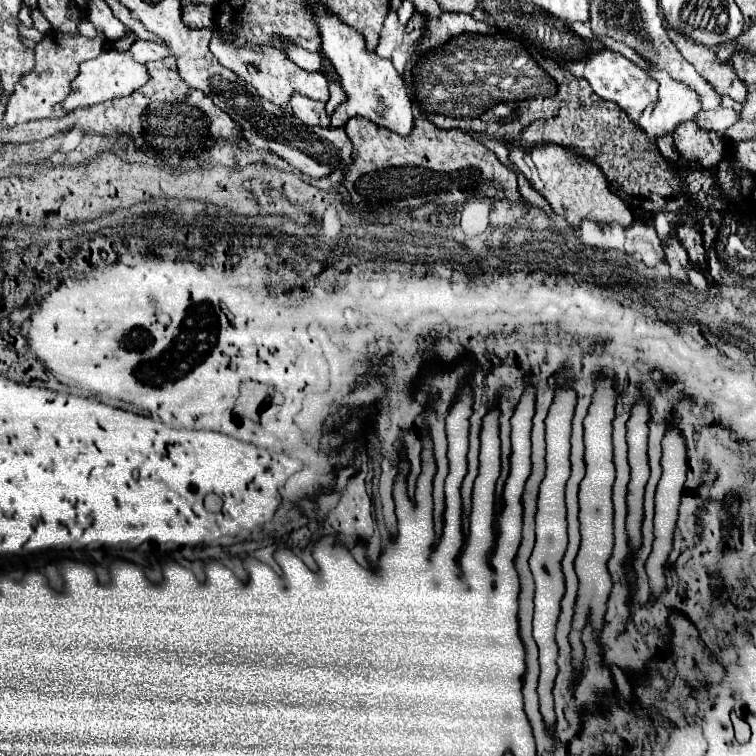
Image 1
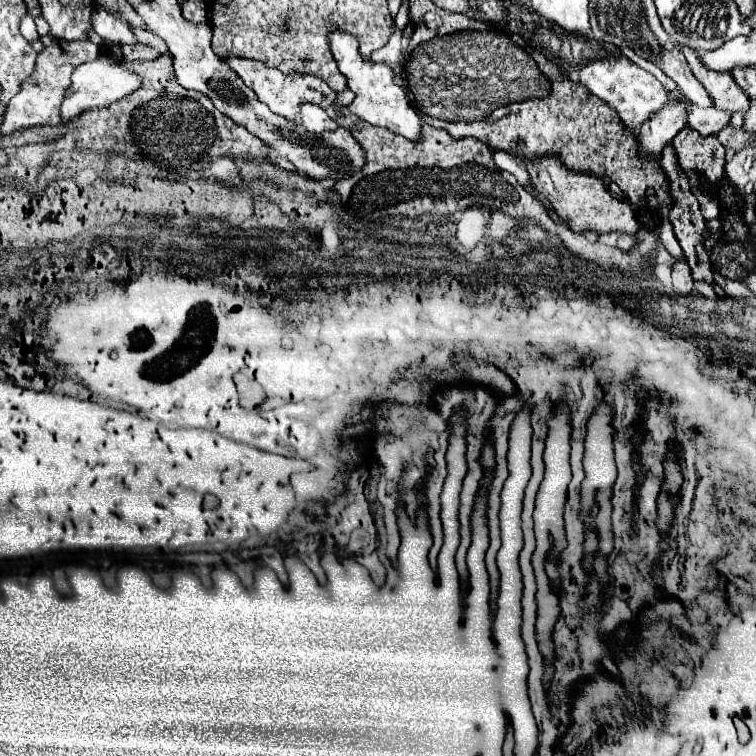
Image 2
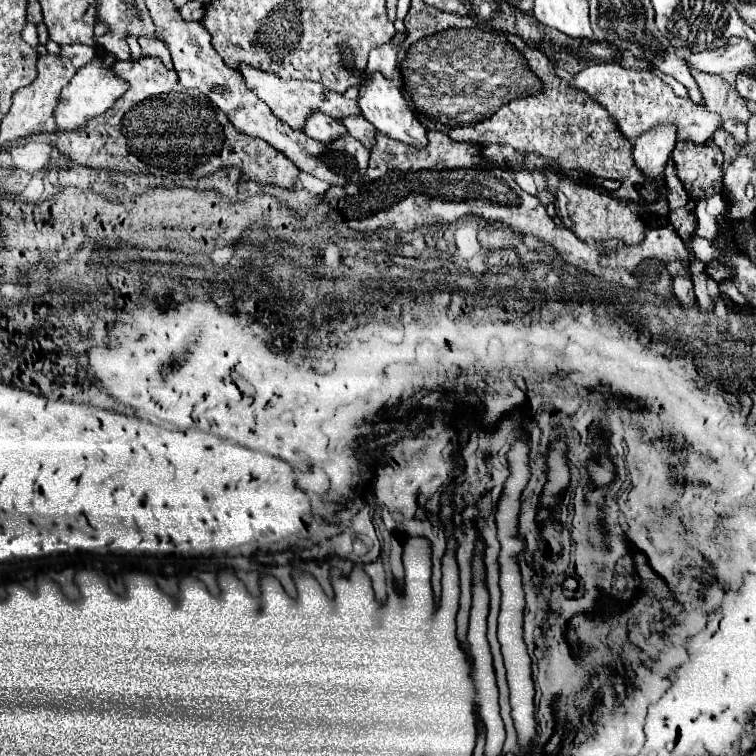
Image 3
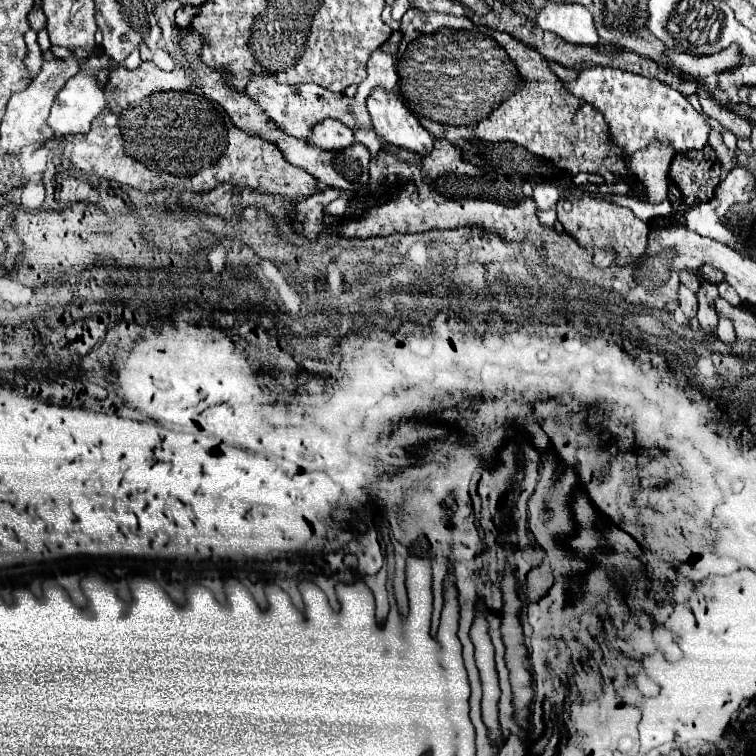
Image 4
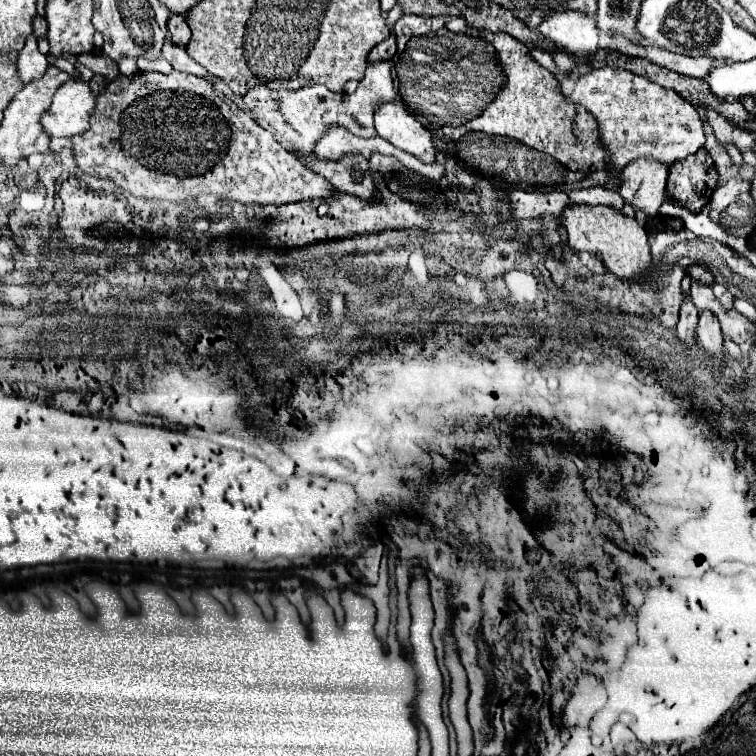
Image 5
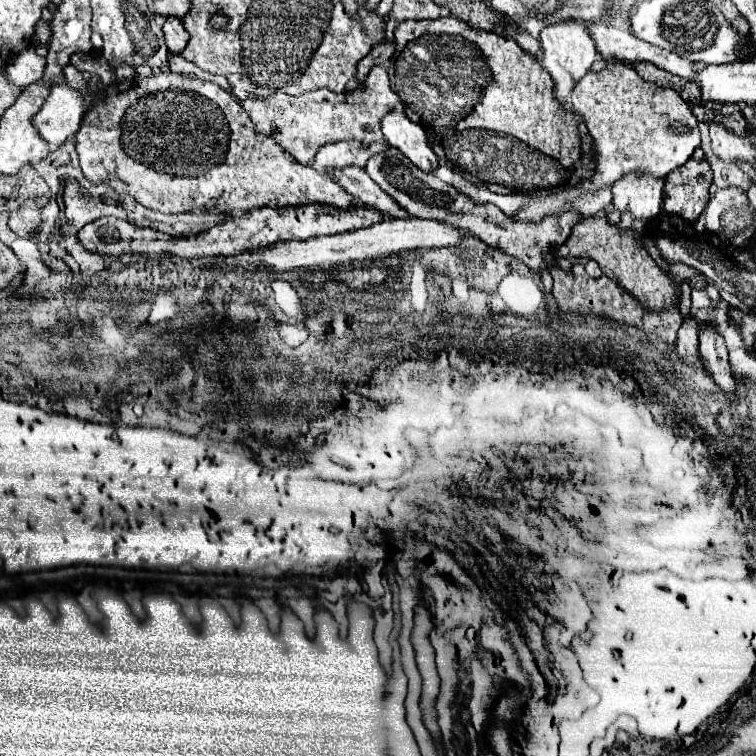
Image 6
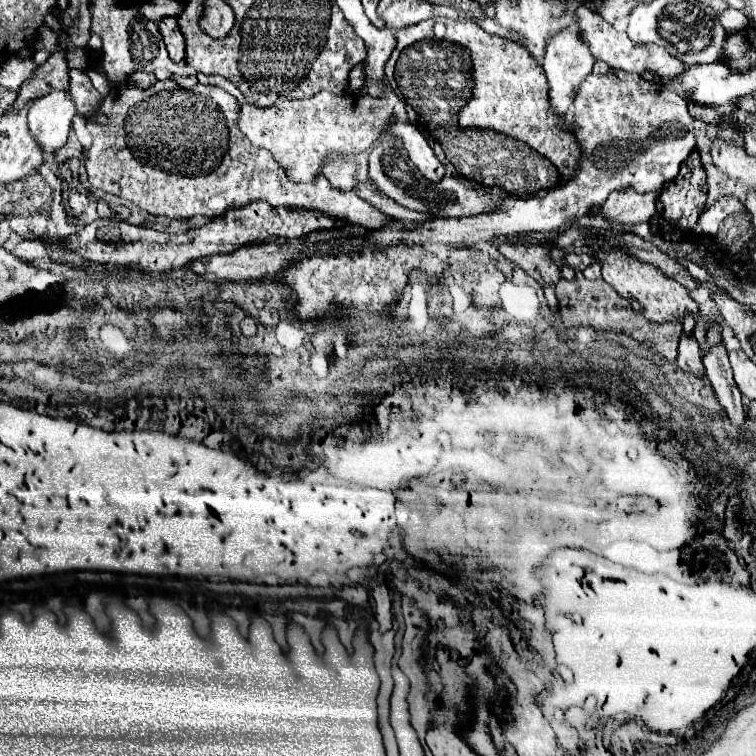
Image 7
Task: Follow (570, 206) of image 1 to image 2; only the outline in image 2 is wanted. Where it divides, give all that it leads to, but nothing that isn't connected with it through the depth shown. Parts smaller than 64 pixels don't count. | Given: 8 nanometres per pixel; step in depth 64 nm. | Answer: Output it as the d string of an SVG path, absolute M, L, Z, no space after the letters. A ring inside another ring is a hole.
M540 158L536 160L538 164L542 164L546 168L546 172L550 174L556 190L558 190L558 200L552 200L552 206L556 210L556 214L570 226L572 232L582 234L584 230L594 230L596 234L606 234L606 232L622 232L622 234L630 234L636 236L640 230L638 220L634 218L632 208L626 202L620 202L618 198L610 196L610 192L606 190L606 186L602 184L600 178L596 176L588 176L588 174L574 174L570 170L564 168L564 164L554 158Z

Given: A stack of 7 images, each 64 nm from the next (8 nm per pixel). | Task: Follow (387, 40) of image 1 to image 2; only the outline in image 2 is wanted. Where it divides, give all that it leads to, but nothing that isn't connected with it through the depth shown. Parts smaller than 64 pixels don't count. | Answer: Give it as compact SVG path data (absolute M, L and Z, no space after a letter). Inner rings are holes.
M396 28L396 32L390 36L390 40L388 40L382 48L378 48L376 52L372 52L370 60L372 60L372 62L384 62L384 64L388 64L388 66L394 70L396 64L398 64L400 54L402 54L400 40L402 40L402 30Z

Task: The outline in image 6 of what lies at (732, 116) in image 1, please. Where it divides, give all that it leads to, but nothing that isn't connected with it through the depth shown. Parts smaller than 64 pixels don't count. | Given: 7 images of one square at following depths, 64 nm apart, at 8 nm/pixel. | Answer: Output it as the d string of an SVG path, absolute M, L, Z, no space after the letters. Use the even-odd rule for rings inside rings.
M608 64L602 72L588 72L572 92L572 110L582 116L582 122L592 136L592 162L596 172L590 178L582 178L574 188L534 200L530 206L510 216L512 222L534 224L542 222L546 216L558 216L564 210L564 204L574 202L580 194L598 194L632 172L664 180L668 172L680 168L680 164L684 164L700 146L698 120L682 96L674 88L662 88L642 80L636 70L622 64Z

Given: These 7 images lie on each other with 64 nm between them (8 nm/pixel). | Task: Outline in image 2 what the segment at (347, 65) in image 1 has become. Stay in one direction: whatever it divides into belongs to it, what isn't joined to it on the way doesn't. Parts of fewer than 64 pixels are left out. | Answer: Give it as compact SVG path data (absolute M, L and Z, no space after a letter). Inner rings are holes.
M332 32L330 48L338 62L340 72L348 78L348 88L356 94L356 98L348 106L348 110L372 126L382 126L382 128L390 130L392 134L400 134L412 142L418 142L422 136L420 118L414 112L414 108L410 106L404 88L394 82L394 72L386 64L372 64L368 60L362 60L360 52L358 52L358 42L350 34Z

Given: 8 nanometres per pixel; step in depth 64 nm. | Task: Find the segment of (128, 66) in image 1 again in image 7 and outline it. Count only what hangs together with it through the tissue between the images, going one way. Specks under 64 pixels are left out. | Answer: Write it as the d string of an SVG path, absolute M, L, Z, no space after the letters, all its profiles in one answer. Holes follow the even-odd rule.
M50 92L32 104L28 110L28 128L44 154L52 154L66 144L74 116L76 108L68 92Z

